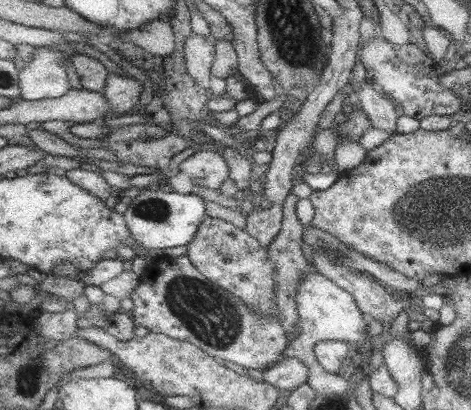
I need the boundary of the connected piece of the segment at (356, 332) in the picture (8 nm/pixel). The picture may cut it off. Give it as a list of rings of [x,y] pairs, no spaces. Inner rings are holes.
[[[320,272],[310,273],[300,285],[300,293],[297,298],[300,317],[300,327],[303,328],[302,334],[294,341],[290,342],[287,349],[282,352],[282,356],[276,360],[282,361],[288,358],[299,358],[306,363],[310,369],[308,384],[318,392],[318,394],[338,394],[344,391],[346,382],[340,376],[332,376],[318,362],[315,348],[319,342],[324,340],[337,340],[338,342],[348,342],[359,345],[368,341],[368,317],[360,310],[355,297],[340,288],[333,280],[324,276]]]

